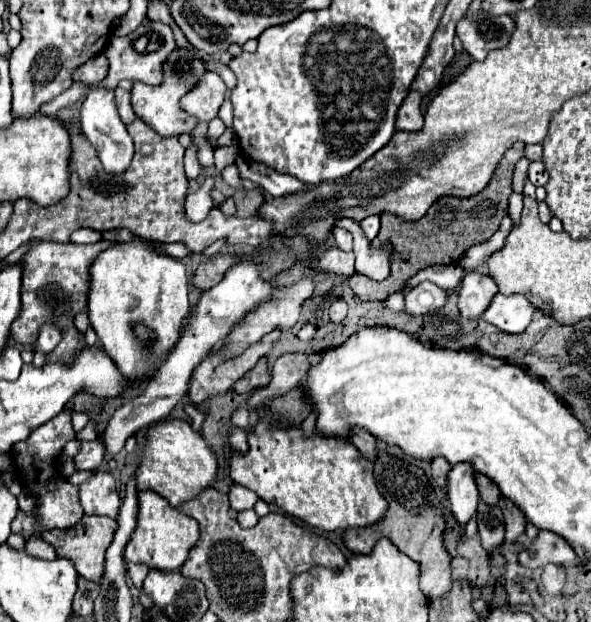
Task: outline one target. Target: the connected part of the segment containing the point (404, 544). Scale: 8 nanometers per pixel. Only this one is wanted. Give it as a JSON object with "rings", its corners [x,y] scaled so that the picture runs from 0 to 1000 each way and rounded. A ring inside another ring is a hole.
{"rings":[[[641,723],[635,743],[631,743],[631,765],[638,775],[641,791],[651,797],[658,817],[651,830],[618,849],[594,849],[580,855],[584,878],[601,891],[621,891],[631,884],[635,871],[651,862],[658,865],[682,891],[689,891],[695,900],[709,907],[709,945],[712,952],[729,965],[756,955],[763,945],[763,894],[750,881],[750,852],[753,852],[753,833],[746,823],[746,807],[739,804],[719,759],[672,733],[655,730],[651,723]]]}

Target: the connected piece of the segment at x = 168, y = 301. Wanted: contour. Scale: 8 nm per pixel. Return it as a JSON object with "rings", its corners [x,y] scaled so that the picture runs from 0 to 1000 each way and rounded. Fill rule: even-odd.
{"rings":[[[225,379],[218,389],[195,386],[178,405],[171,405],[151,431],[151,476],[147,476],[147,505],[151,521],[164,534],[174,559],[195,579],[201,595],[212,605],[242,605],[255,601],[269,585],[276,585],[286,566],[296,559],[310,511],[320,505],[320,450],[313,428],[283,408],[269,408],[269,402],[255,399],[242,383]],[[242,518],[255,531],[262,531],[266,543],[252,553],[242,553],[225,537],[225,521]]]}

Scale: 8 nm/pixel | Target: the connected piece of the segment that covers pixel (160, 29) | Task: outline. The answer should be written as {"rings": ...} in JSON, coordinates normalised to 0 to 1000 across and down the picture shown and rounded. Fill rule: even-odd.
{"rings":[[[242,32],[242,39],[218,58],[208,58],[208,61],[188,61],[181,68],[181,77],[178,77],[178,87],[184,93],[184,122],[171,132],[171,138],[176,141],[198,141],[198,135],[208,129],[208,125],[218,125],[218,129],[235,129],[235,132],[245,132],[245,135],[269,135],[276,132],[276,103],[283,100],[286,87],[299,77],[296,71],[296,61],[293,61],[293,48],[286,39],[276,39],[276,35],[259,35],[259,32]],[[239,61],[276,61],[276,74],[255,87],[245,84],[245,77],[232,77],[232,64]]]}

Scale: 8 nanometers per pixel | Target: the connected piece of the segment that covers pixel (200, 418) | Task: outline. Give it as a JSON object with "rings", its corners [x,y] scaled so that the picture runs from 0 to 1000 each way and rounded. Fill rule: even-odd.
{"rings":[[[325,650],[313,651],[313,662],[325,677],[327,690],[342,698],[342,680],[347,675],[347,667]]]}

